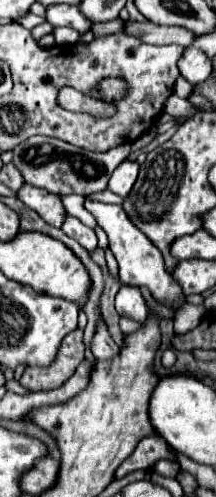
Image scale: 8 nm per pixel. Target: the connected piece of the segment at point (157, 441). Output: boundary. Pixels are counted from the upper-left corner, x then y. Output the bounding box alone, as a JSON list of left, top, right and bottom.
[114,432,178,478]

